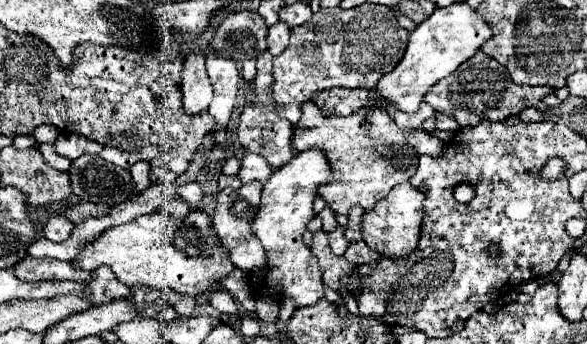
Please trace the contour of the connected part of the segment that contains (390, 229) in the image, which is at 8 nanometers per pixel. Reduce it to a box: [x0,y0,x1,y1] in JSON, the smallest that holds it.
[360,182,424,256]

